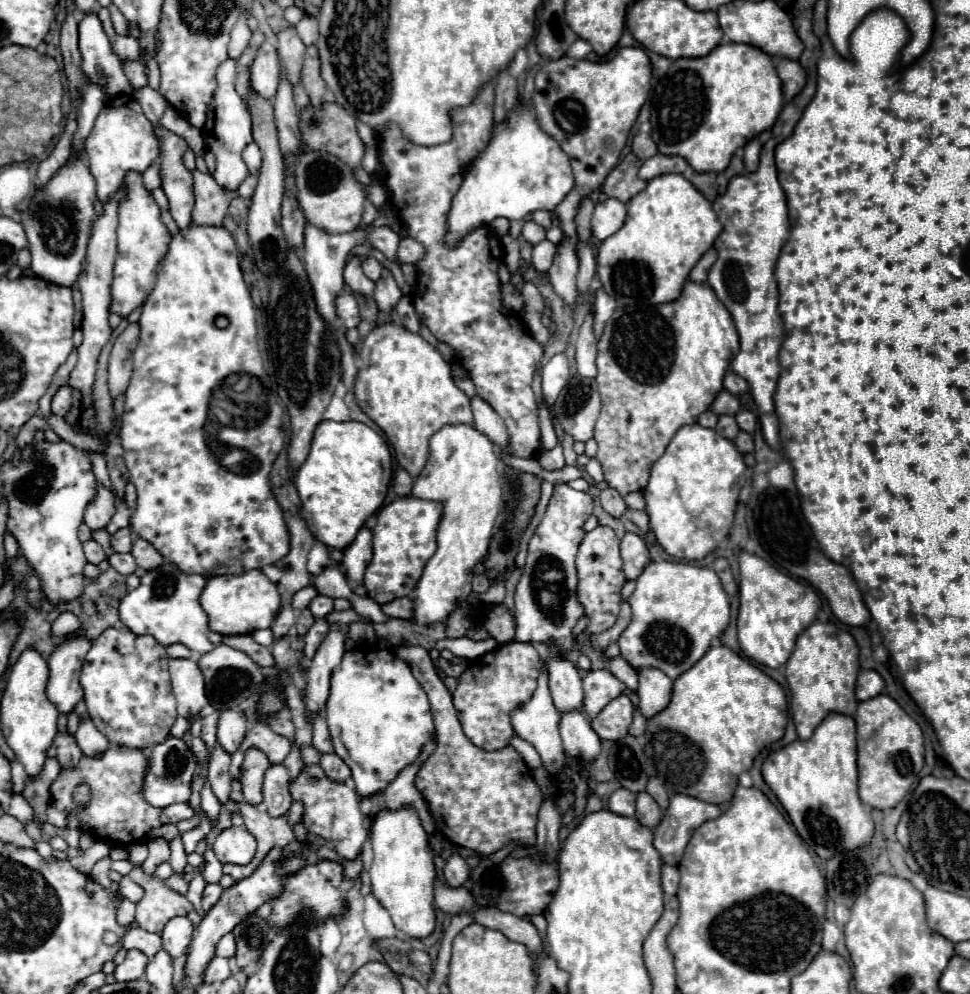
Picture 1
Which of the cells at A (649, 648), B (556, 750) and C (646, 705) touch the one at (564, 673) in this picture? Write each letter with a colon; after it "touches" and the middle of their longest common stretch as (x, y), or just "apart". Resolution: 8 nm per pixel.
A: apart
B: touches (549, 690)
C: apart

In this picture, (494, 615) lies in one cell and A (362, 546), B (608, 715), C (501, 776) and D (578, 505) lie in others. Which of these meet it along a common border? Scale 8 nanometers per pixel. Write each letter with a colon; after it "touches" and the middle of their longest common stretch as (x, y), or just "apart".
A: apart
B: apart
C: apart
D: touches (515, 627)

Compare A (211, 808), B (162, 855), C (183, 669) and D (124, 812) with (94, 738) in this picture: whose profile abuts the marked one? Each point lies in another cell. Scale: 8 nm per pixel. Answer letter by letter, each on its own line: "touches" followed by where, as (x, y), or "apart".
A: apart
B: apart
C: apart
D: touches (97, 755)

